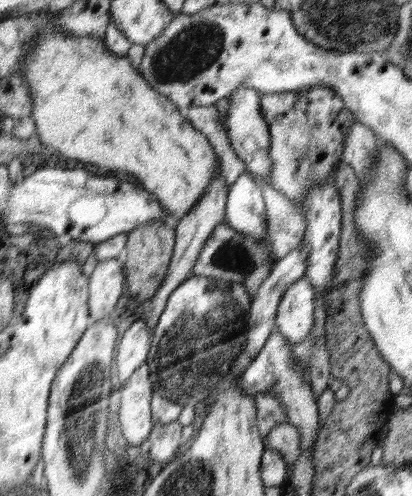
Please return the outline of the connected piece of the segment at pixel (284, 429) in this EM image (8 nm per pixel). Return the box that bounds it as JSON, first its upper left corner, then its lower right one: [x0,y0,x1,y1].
[263,423,301,467]

